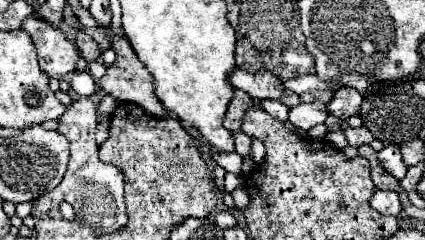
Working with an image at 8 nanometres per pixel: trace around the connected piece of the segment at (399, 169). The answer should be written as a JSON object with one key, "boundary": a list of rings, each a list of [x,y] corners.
{"boundary":[[[390,144],[390,146],[386,146],[384,150],[380,150],[380,164],[382,164],[382,168],[388,172],[388,174],[392,174],[396,180],[402,180],[404,178],[404,174],[406,174],[406,166],[404,166],[404,162],[402,162],[402,154],[400,154],[400,146],[396,146],[396,144]]]}

